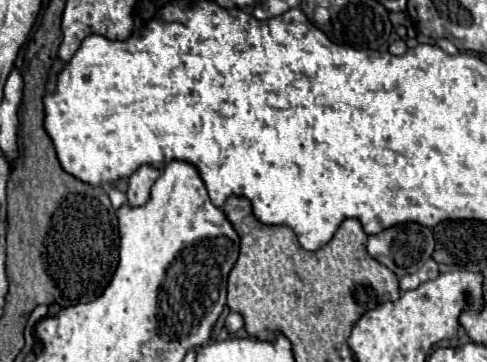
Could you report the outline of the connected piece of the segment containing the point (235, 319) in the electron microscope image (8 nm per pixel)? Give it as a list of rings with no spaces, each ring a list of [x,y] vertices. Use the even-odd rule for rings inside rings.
[[[229,313],[229,317],[225,319],[225,327],[231,335],[235,335],[239,329],[243,329],[243,325],[245,323],[243,323],[243,317],[239,313]]]

